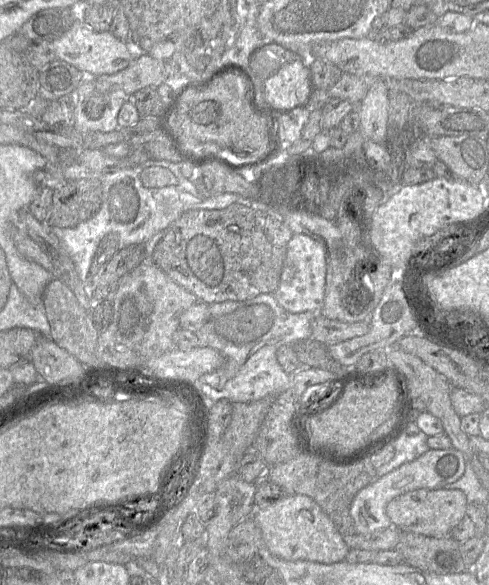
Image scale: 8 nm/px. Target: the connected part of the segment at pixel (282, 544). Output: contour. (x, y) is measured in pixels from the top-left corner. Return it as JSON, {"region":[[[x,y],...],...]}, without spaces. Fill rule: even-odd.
{"region":[[[287,495],[267,508],[255,509],[252,518],[261,530],[263,546],[284,560],[331,564],[345,560],[350,549],[329,516],[307,495]]]}

